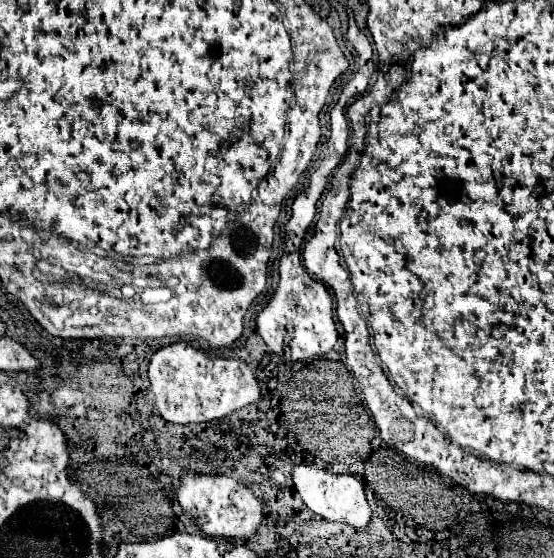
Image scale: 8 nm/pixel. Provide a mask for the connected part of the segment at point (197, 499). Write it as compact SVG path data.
M183 473L177 499L183 507L183 513L193 519L205 535L211 537L233 537L233 539L251 539L255 537L261 519L263 507L253 491L227 475L195 475Z

